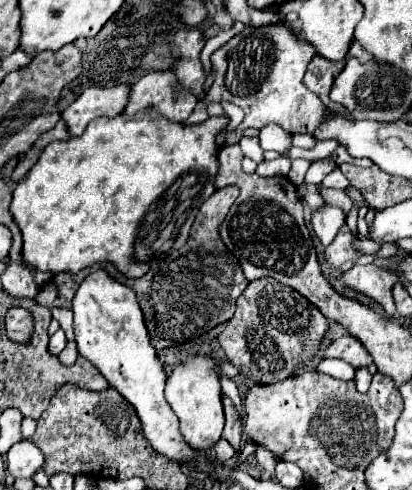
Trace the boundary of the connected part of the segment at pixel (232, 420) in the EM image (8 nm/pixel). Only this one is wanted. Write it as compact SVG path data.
M223 395L223 409L225 409L225 417L227 417L227 423L225 423L225 429L223 429L223 437L233 443L233 447L239 451L239 443L241 443L241 421L239 421L239 413L233 405L233 401Z

